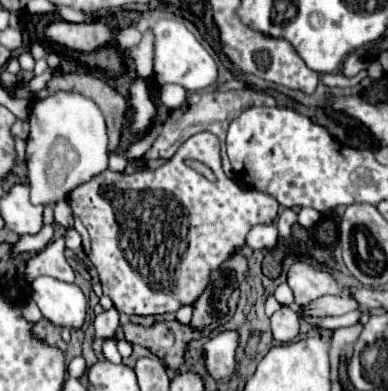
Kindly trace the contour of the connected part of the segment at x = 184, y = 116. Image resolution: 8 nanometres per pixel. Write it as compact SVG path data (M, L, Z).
M241 88L241 90L229 90L225 94L221 92L209 92L209 94L188 95L181 108L170 112L165 124L161 126L161 132L157 136L157 140L153 142L153 146L147 150L147 154L139 160L139 162L131 162L127 164L127 168L123 170L123 174L133 174L133 172L141 172L149 160L171 160L171 156L177 152L177 148L197 132L211 132L216 135L220 140L221 145L221 162L224 173L233 178L235 173L233 172L230 160L226 153L225 139L227 129L233 118L237 118L243 110L251 108L251 106L265 106L265 104L275 104L275 100L267 94L261 94L257 92L255 88Z

